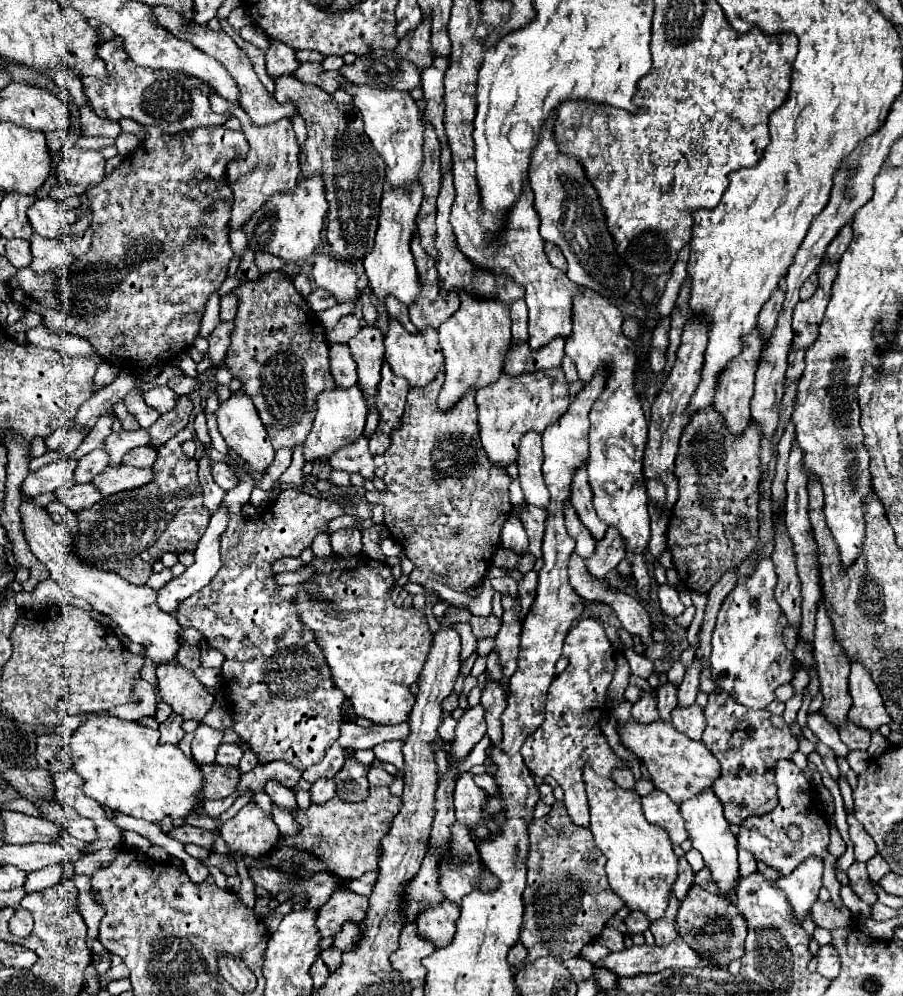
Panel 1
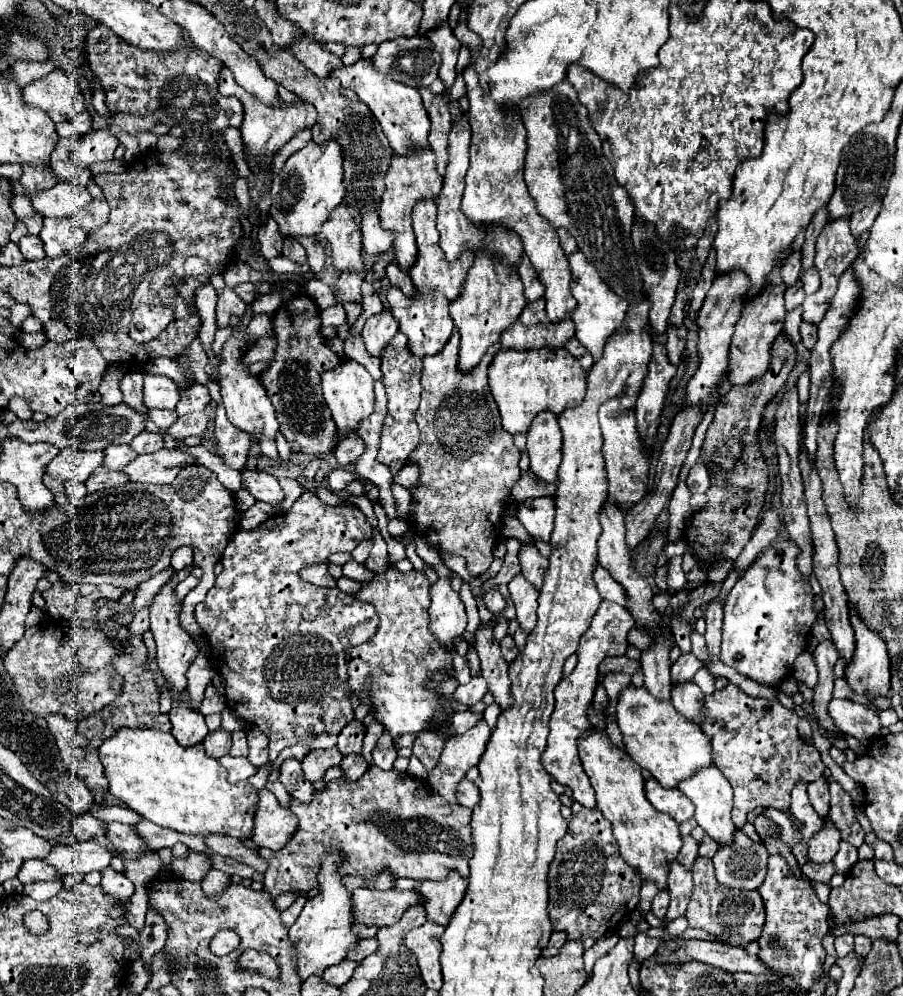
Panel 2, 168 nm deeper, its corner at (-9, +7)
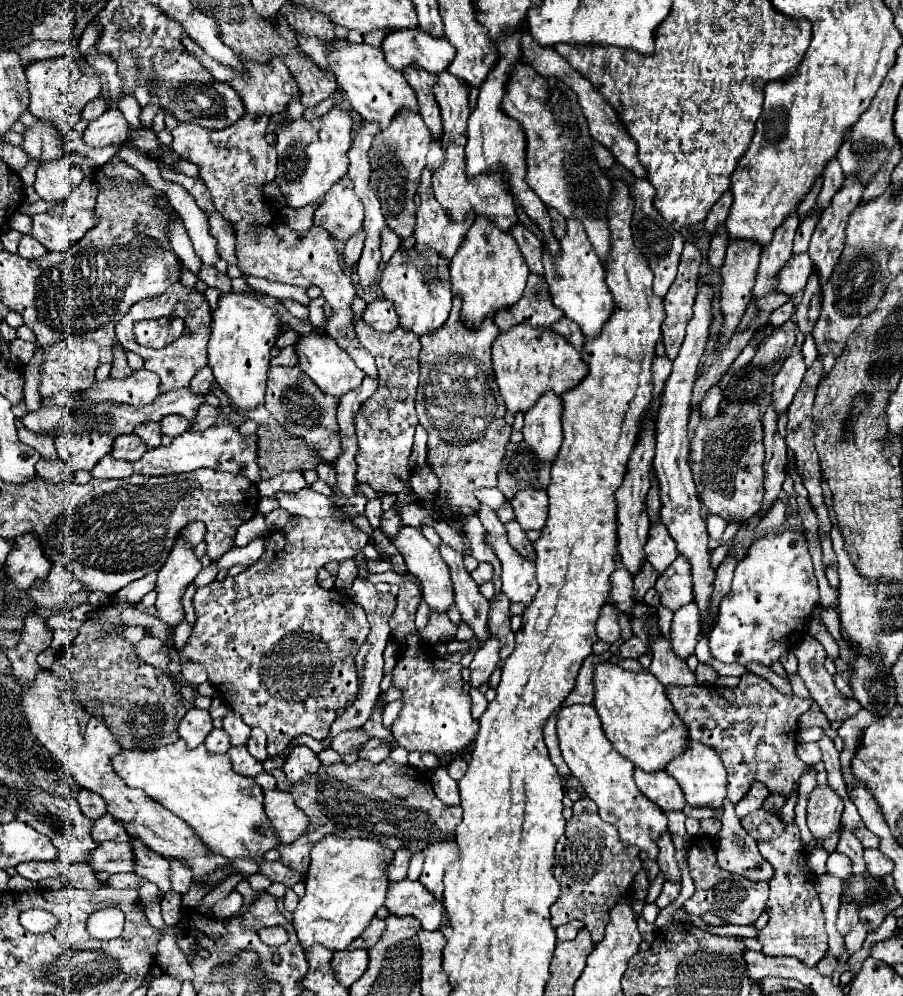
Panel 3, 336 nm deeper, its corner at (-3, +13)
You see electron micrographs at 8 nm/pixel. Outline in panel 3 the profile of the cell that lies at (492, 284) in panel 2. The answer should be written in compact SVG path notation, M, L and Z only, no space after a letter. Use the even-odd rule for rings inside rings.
M479 216L469 228L459 252L451 258L453 294L463 298L463 320L467 328L477 328L487 314L515 304L523 290L529 268L519 252L515 238L501 228L495 228L487 216Z

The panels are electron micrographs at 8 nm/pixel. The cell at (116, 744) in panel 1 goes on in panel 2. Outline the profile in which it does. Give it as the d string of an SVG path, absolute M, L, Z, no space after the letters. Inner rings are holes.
M121 728L113 736L105 738L97 750L99 760L105 768L105 778L109 780L111 796L115 796L121 804L129 806L137 814L141 814L145 820L193 836L225 834L239 840L251 838L257 790L253 790L249 782L229 784L225 770L219 766L217 760L205 754L203 744L183 748L177 744L171 732L161 732L153 728Z

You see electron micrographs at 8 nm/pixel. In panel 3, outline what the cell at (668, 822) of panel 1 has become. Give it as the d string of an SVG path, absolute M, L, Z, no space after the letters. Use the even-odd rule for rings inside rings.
M635 768L633 778L635 778L637 788L651 802L655 802L663 812L683 810L683 806L687 804L683 792L679 788L679 784L671 776L667 776L665 770L659 770L659 772L643 772L641 768Z

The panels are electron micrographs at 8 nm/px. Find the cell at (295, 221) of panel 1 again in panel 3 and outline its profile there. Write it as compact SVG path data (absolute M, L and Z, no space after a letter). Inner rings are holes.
M337 104L321 118L315 120L297 118L287 124L279 124L273 130L275 148L279 152L275 184L281 188L281 194L285 196L291 208L301 208L311 202L323 200L327 190L347 174L349 168L347 150L351 146L351 128L353 128L351 112L343 110Z

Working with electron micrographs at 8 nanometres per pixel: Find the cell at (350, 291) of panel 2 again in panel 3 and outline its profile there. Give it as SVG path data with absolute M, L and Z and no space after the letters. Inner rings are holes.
M359 228L359 232L353 234L353 236L345 242L345 246L343 246L345 262L347 262L349 266L357 264L357 260L359 260L359 252L361 252L361 250L363 250L363 228Z

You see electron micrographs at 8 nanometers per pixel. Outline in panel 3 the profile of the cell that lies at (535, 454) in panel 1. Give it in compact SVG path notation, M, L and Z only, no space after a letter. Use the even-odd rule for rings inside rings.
M545 392L525 414L523 438L541 460L555 460L561 448L563 400L555 392Z

